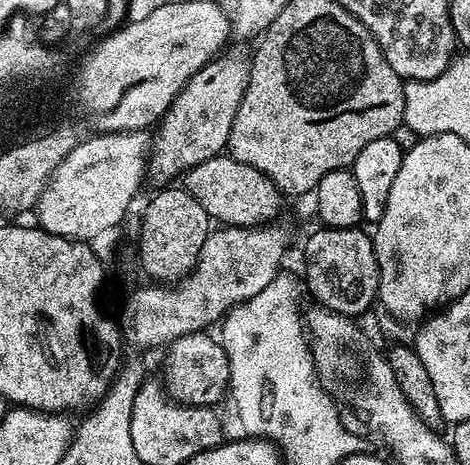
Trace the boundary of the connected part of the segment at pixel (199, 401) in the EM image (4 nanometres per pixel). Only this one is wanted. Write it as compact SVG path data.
M195 331L185 337L177 337L166 348L167 360L163 363L165 390L172 399L189 407L216 406L219 398L228 394L231 385L231 370L222 342L210 339L210 334Z

